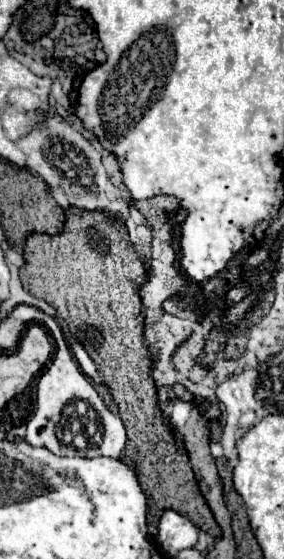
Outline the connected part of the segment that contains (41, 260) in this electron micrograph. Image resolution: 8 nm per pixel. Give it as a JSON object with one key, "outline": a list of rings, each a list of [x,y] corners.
{"outline":[[[66,208],[66,222],[60,234],[48,236],[48,234],[30,234],[26,238],[24,246],[24,266],[20,268],[20,280],[26,292],[34,294],[36,298],[42,298],[50,306],[56,308],[56,312],[68,322],[70,328],[84,326],[84,338],[78,338],[78,342],[86,348],[94,364],[98,366],[98,372],[104,378],[104,384],[108,386],[114,402],[118,404],[120,418],[126,426],[128,442],[122,450],[120,460],[134,468],[138,482],[142,486],[142,492],[148,498],[148,522],[156,524],[162,516],[162,510],[172,508],[178,510],[182,516],[190,518],[198,528],[210,532],[212,536],[218,536],[218,524],[206,506],[206,500],[202,498],[198,490],[198,482],[194,478],[194,472],[188,462],[188,454],[174,438],[174,432],[170,426],[162,420],[162,410],[158,406],[158,394],[154,380],[150,378],[150,358],[148,348],[144,340],[144,324],[142,324],[142,312],[140,312],[140,288],[148,280],[146,266],[136,256],[132,242],[128,240],[126,230],[118,230],[108,216],[102,210],[84,210],[84,208]]]}

